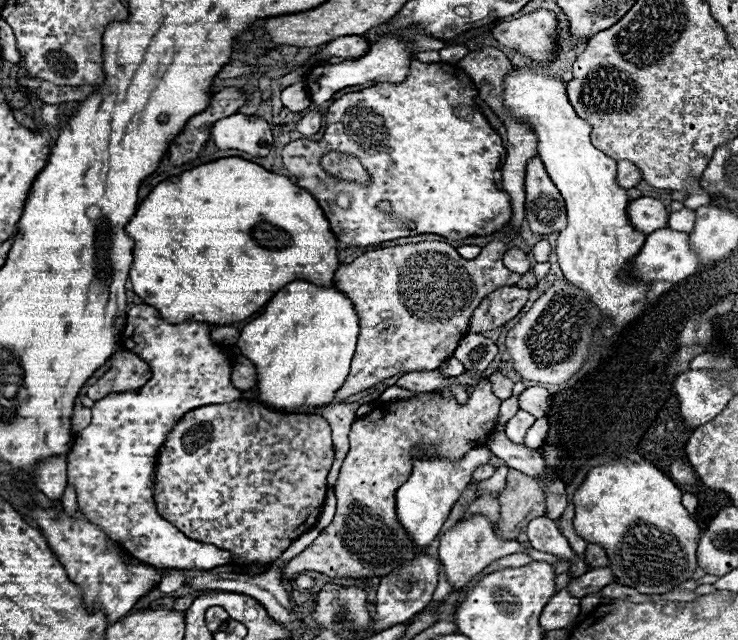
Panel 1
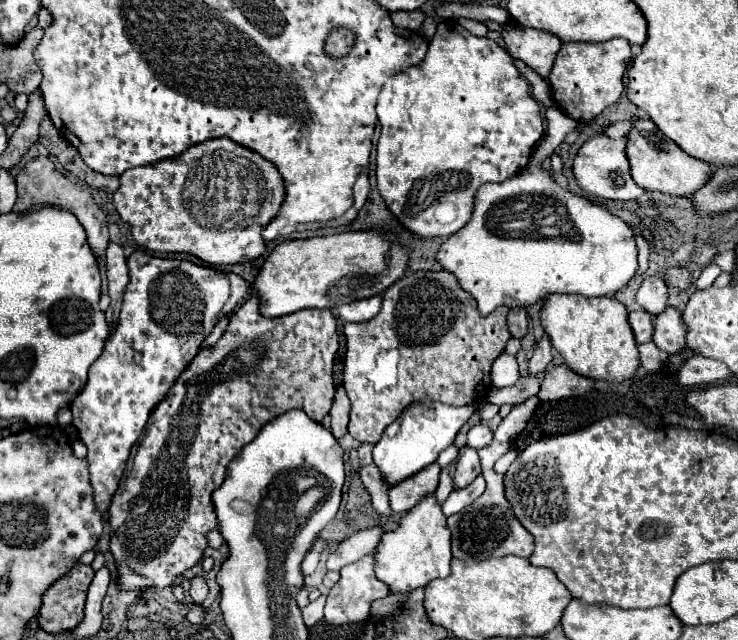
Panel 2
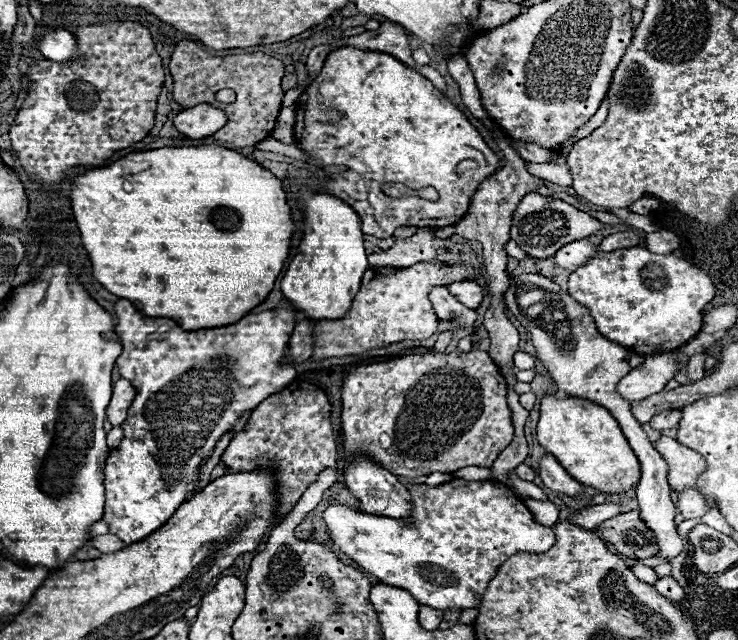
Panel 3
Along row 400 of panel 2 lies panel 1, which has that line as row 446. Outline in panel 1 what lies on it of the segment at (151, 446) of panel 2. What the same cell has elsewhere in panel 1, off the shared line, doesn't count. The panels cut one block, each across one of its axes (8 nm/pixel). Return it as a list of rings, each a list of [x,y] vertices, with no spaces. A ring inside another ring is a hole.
[[[244,398],[230,404],[200,406],[186,412],[160,446],[154,470],[156,510],[184,536],[230,550],[238,564],[270,564],[300,538],[300,534],[290,532],[306,520],[310,530],[318,520],[326,496],[326,476],[334,459],[330,424],[318,414],[284,414]]]

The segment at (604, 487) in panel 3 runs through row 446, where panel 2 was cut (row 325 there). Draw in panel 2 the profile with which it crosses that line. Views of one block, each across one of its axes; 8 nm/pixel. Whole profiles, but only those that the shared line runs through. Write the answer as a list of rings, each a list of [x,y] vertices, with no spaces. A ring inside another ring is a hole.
[[[576,294],[548,296],[548,300],[544,302],[540,320],[542,320],[544,330],[550,336],[552,346],[562,354],[564,364],[576,374],[592,378],[592,380],[606,380],[610,384],[622,384],[624,380],[636,378],[638,368],[640,368],[638,344],[636,344],[632,326],[628,322],[628,310],[616,298],[584,298]]]

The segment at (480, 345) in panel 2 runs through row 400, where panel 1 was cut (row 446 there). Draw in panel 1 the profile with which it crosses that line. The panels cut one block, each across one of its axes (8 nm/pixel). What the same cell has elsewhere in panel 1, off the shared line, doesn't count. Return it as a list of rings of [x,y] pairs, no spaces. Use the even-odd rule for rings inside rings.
[[[480,382],[474,386],[466,406],[446,396],[440,400],[422,396],[408,402],[388,402],[384,408],[376,408],[356,420],[350,432],[350,452],[334,486],[338,498],[336,516],[312,546],[284,564],[282,574],[292,578],[302,570],[316,570],[328,578],[382,578],[404,562],[412,562],[424,548],[412,546],[412,538],[396,514],[396,490],[412,470],[410,452],[434,444],[438,446],[438,456],[458,460],[470,448],[482,446],[488,440],[498,420],[498,408],[500,400],[492,394],[490,382]]]

